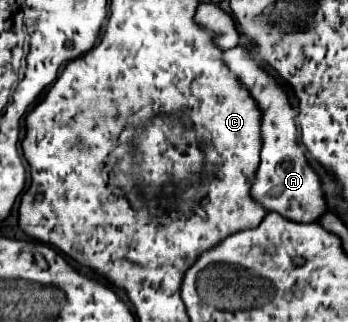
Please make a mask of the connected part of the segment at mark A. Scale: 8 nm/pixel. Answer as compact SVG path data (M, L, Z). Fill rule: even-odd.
M233 47L225 51L223 61L229 69L245 83L255 101L263 111L263 149L261 149L261 165L253 179L251 195L267 209L275 211L297 223L315 223L321 215L327 213L327 201L321 189L319 175L313 171L309 161L305 159L305 151L297 141L297 125L295 125L295 109L289 103L287 87L279 83L273 75L269 75L263 65L249 53L245 47Z

